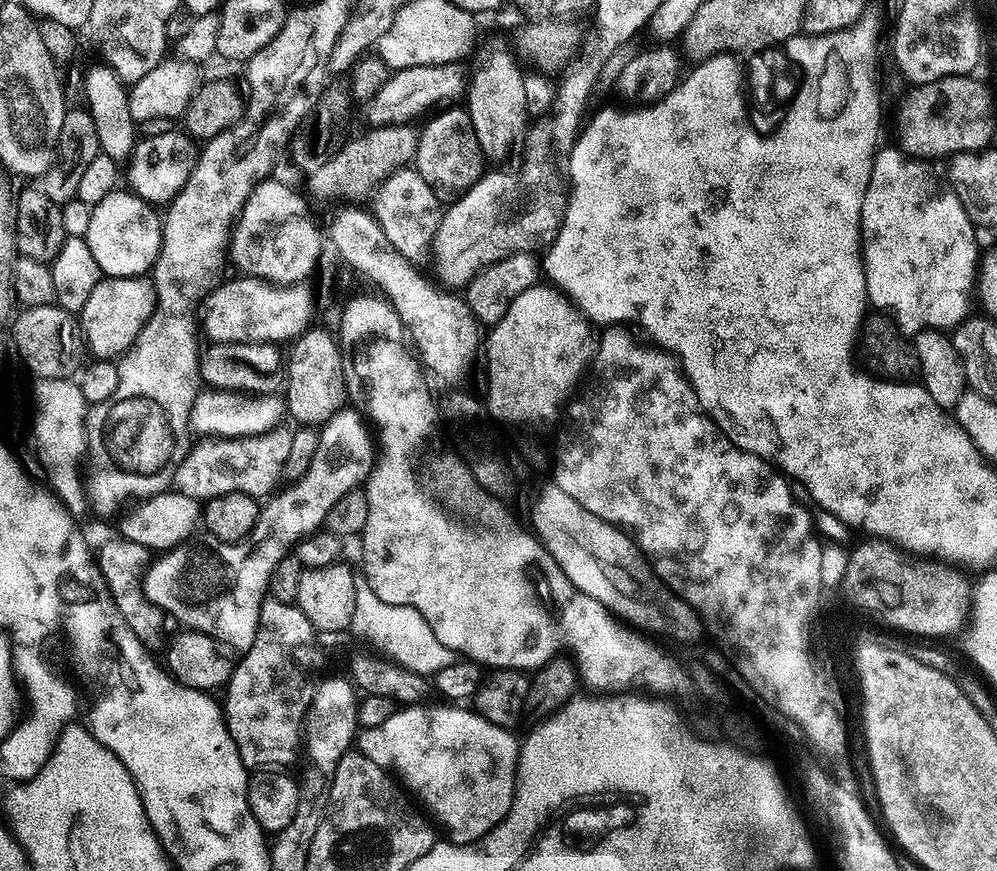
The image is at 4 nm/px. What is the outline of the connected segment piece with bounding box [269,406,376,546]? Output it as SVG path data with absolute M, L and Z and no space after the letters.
M350 406L331 417L319 431L314 456L302 479L269 499L274 504L292 500L292 542L295 546L324 524L326 514L343 495L355 491L367 481L375 464L376 444L369 427L362 423L359 412Z

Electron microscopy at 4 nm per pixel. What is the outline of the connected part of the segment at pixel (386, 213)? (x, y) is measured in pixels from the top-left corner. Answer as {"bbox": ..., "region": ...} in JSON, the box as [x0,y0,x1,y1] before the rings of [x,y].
{"bbox":[372,168,444,264],"region":[[[403,168],[384,181],[377,198],[372,212],[386,238],[390,239],[390,244],[412,264],[426,264],[431,255],[432,240],[444,213],[443,205],[433,189],[414,168]]]}

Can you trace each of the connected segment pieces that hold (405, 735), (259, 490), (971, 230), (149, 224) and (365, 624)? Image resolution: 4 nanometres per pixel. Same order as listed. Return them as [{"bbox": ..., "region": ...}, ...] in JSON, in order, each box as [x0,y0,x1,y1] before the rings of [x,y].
[{"bbox":[355,707,518,844],"region":[[[401,707],[393,716],[386,718],[382,726],[363,729],[355,737],[355,747],[366,758],[370,758],[374,766],[391,773],[417,801],[420,799],[428,807],[427,815],[448,831],[447,839],[451,843],[472,844],[494,830],[494,826],[498,826],[498,822],[502,822],[512,808],[512,795],[516,792],[518,740],[511,736],[513,733],[509,729],[486,722],[486,718],[467,707],[424,707]]]},{"bbox":[173,426,293,502],"region":[[[279,426],[270,429],[269,432],[257,436],[218,436],[215,438],[197,439],[197,444],[189,450],[185,458],[174,474],[173,489],[186,497],[196,499],[199,502],[207,502],[226,494],[246,494],[255,498],[268,498],[273,495],[276,483],[281,483],[283,463],[289,456],[293,429]]]},{"bbox":[860,147,980,336],"region":[[[881,147],[875,156],[875,166],[871,172],[871,181],[868,183],[866,197],[862,202],[860,215],[861,259],[864,262],[866,274],[867,294],[869,303],[877,310],[889,314],[893,322],[905,336],[915,336],[925,330],[952,330],[961,324],[969,315],[968,296],[972,294],[976,282],[980,263],[980,249],[978,250],[977,227],[973,224],[966,212],[966,206],[961,202],[960,195],[955,189],[946,186],[940,191],[931,170],[925,161],[909,158],[897,147]]]},{"bbox":[86,190,163,277],"region":[[[130,190],[106,194],[102,202],[91,205],[86,241],[105,277],[144,276],[151,273],[160,253],[158,238],[163,238],[162,222],[154,222],[158,214],[150,214],[138,196],[130,198]]]},{"bbox":[352,578,454,678],"region":[[[360,578],[355,581],[356,602],[353,606],[352,624],[354,631],[365,636],[381,657],[421,678],[432,678],[436,672],[446,670],[454,661],[453,652],[430,630],[430,622],[410,606],[398,606],[382,602],[368,589],[368,581]]]}]

